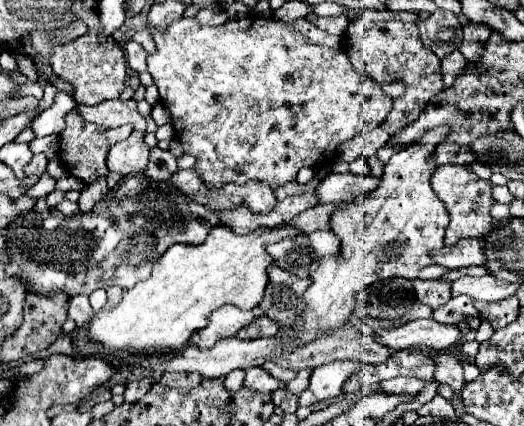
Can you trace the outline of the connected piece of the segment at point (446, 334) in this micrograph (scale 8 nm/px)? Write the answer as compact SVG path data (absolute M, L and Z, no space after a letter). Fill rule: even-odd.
M412 320L398 328L390 328L390 330L378 328L376 330L376 340L394 350L420 346L420 344L428 344L430 348L444 350L452 342L456 342L458 336L460 332L456 326L444 326L434 320Z

